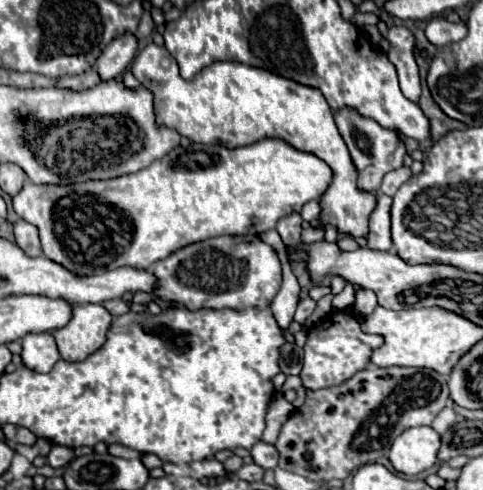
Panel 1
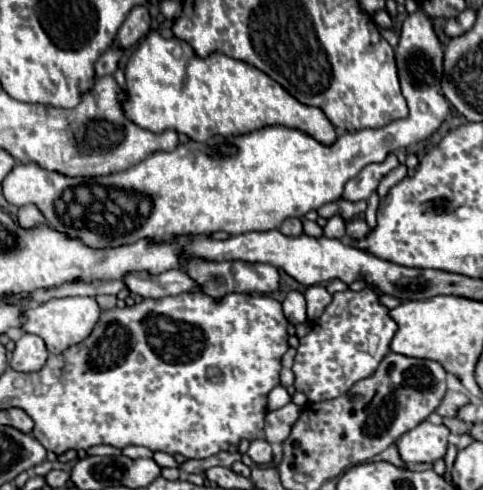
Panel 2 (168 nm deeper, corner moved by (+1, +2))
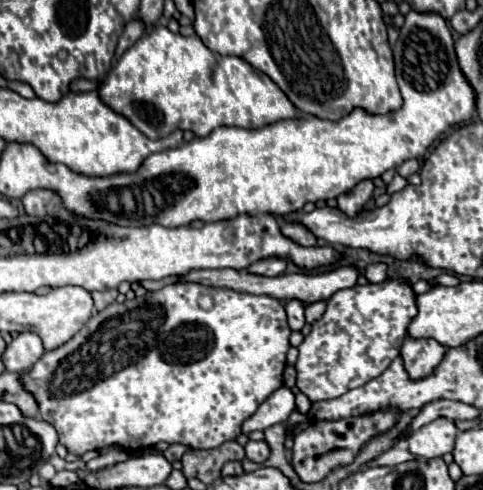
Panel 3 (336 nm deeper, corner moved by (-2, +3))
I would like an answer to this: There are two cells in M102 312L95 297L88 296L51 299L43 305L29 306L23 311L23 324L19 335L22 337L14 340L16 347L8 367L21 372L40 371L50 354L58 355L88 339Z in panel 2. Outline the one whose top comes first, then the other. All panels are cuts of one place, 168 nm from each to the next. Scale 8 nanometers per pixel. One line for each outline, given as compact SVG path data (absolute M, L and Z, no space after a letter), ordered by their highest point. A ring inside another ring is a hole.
M76 296L63 299L51 299L39 306L29 306L23 311L23 324L20 333L38 335L53 355L58 355L68 348L84 342L92 334L103 310L95 297Z
M20 333L20 339L16 337L15 349L12 352L12 360L8 367L21 372L40 371L46 361L48 361L50 352L44 344L44 340L31 333Z

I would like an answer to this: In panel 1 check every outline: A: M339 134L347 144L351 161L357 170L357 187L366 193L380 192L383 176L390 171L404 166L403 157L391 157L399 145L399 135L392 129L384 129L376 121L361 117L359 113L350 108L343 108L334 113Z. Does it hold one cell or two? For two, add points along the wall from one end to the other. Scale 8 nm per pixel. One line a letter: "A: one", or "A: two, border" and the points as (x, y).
A: one

